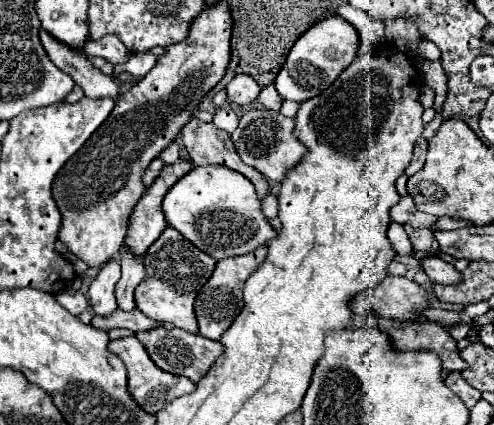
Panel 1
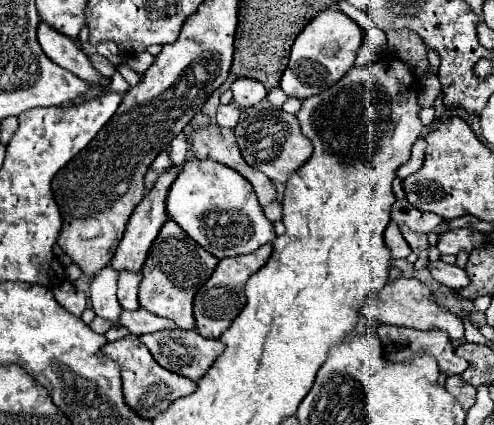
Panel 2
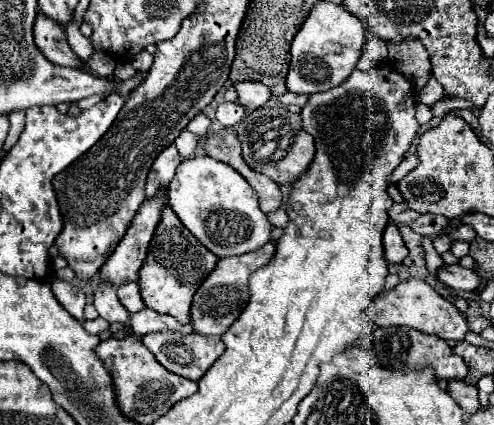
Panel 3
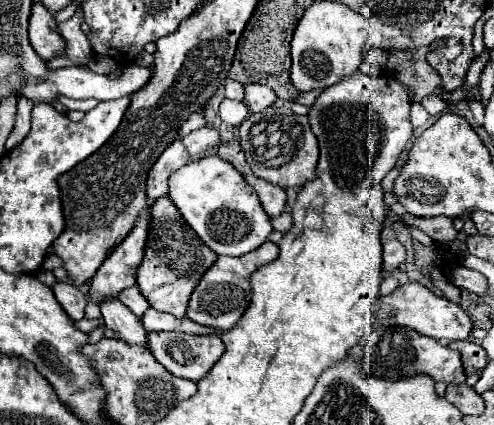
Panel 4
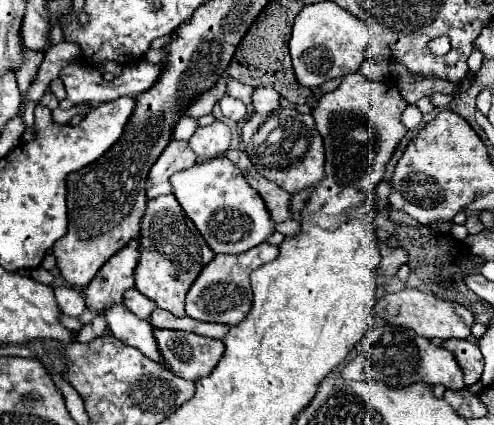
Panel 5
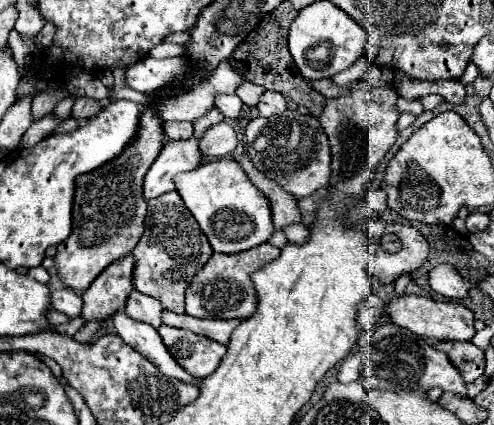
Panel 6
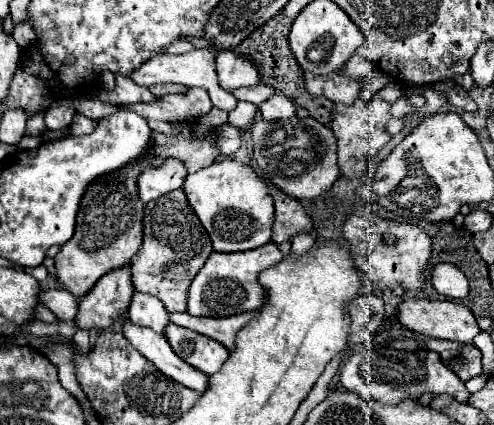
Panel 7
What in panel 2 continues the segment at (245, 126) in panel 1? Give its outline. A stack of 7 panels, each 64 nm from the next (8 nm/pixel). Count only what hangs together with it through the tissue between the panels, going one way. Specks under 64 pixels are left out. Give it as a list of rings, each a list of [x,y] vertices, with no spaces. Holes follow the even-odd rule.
[[[268,108],[250,114],[238,122],[234,132],[248,166],[264,172],[272,182],[286,182],[290,174],[294,174],[312,156],[314,150],[312,142],[300,132],[298,118],[294,114],[286,114],[282,108]]]

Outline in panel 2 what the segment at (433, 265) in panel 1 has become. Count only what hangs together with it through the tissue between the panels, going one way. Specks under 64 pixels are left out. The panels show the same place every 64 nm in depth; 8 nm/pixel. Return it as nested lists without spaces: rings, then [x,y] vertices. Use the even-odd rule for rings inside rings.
[[[438,260],[438,262],[432,262],[432,264],[430,264],[430,272],[432,272],[432,276],[434,276],[440,284],[450,286],[450,288],[454,288],[454,290],[466,288],[466,286],[470,284],[470,278],[468,278],[466,270],[460,268],[460,266],[456,266],[456,264],[444,264],[442,260]]]

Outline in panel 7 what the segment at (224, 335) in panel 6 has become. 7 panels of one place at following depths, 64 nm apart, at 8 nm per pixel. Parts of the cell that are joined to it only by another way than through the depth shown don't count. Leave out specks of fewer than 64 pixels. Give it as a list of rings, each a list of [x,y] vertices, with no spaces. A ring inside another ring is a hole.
[[[260,310],[244,312],[244,314],[234,314],[234,316],[224,316],[224,318],[196,318],[190,316],[188,312],[182,314],[170,314],[170,322],[196,330],[208,338],[218,340],[222,346],[228,348],[228,352],[234,352],[236,348],[236,334],[240,328],[244,328],[254,316],[258,316]]]

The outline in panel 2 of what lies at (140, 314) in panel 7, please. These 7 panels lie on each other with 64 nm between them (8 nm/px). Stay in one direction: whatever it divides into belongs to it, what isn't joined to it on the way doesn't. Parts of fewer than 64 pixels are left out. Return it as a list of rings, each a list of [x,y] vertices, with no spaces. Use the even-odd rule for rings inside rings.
[[[120,272],[118,278],[118,302],[124,310],[138,310],[138,284],[142,276],[140,272]]]

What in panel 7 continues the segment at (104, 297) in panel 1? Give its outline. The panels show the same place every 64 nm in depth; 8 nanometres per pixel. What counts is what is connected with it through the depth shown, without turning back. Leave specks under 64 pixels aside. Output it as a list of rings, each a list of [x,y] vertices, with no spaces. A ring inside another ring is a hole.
[[[124,322],[122,332],[132,342],[132,346],[140,354],[144,354],[162,374],[166,374],[168,378],[188,386],[190,390],[206,392],[210,376],[206,376],[204,372],[196,370],[194,366],[184,362],[180,356],[176,356],[164,336],[152,332],[150,328],[134,326],[132,322]]]

